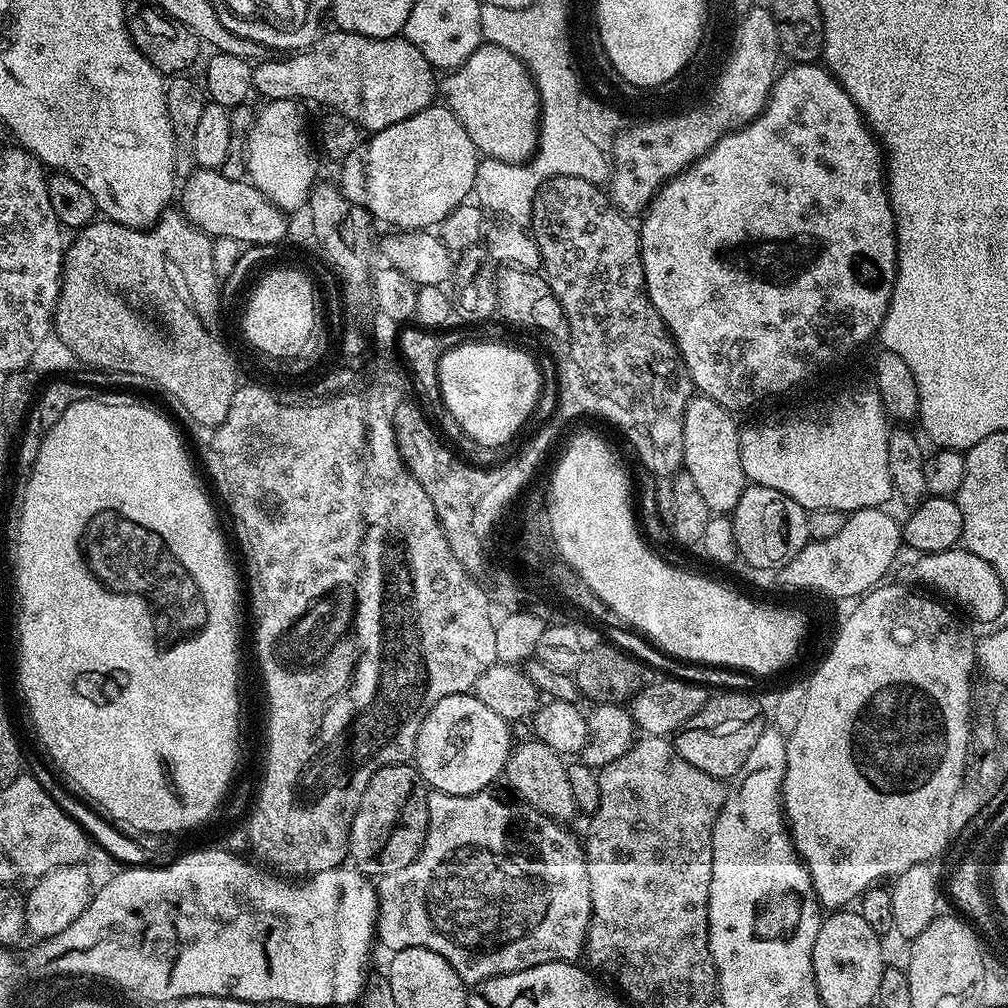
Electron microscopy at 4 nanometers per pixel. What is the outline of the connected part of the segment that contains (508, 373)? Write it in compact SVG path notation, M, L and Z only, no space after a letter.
M465 342L452 348L442 358L440 363L440 396L444 400L445 406L450 410L452 420L454 424L457 424L457 429L460 432L465 432L474 438L475 442L478 442L482 446L490 446L491 448L499 449L502 444L508 444L516 435L520 432L520 427L527 422L528 416L530 417L536 411L536 399L539 398L539 394L536 392L536 368L532 368L532 364L528 364L528 360L524 360L524 356L520 356L520 350L518 352L508 352L508 343L505 348L477 348L472 342Z

